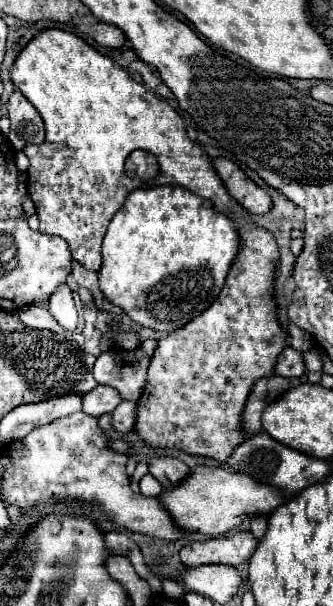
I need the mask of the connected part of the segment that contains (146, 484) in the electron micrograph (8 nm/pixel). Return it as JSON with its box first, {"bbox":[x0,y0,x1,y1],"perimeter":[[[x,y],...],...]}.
{"bbox":[139,473,164,496],"perimeter":[[[150,473],[143,476],[142,480],[139,481],[139,488],[144,496],[160,496],[162,490],[164,490],[162,484]]]}

